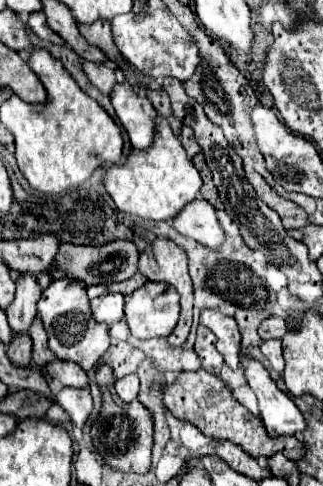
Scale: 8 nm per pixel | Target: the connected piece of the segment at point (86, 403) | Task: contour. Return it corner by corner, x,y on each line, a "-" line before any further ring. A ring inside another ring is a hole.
62,388
56,394
56,404
60,404
68,414
76,428
84,428
86,420
92,414
92,396
88,390
78,388

